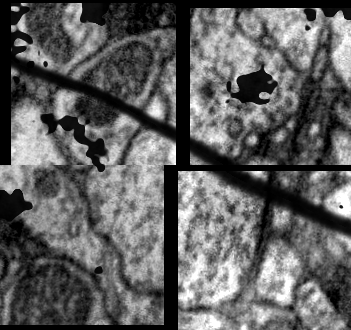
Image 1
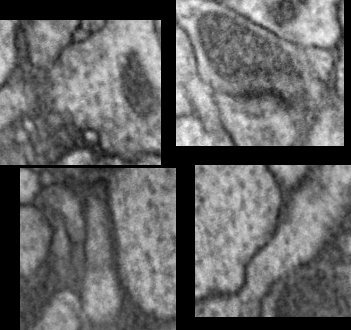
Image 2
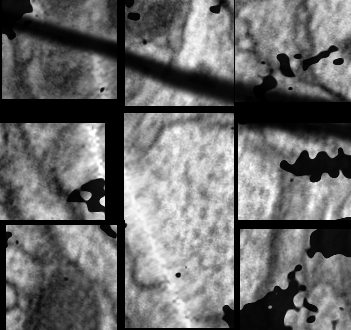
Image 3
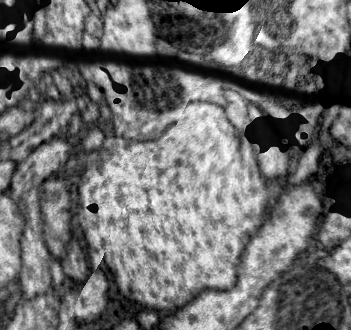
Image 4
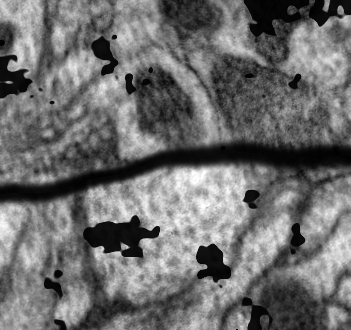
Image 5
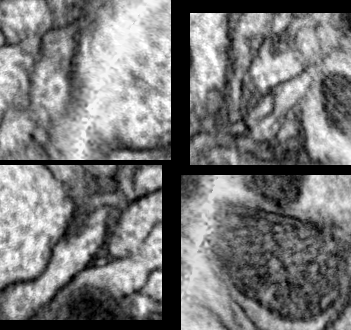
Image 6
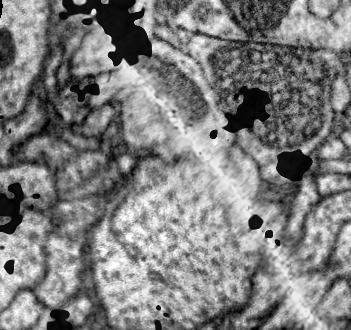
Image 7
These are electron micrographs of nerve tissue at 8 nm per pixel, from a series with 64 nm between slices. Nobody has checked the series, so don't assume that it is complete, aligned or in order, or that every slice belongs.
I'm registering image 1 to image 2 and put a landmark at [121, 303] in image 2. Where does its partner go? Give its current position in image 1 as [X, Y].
[256, 294]

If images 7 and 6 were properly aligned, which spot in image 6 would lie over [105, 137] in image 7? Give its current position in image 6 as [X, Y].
[290, 146]

